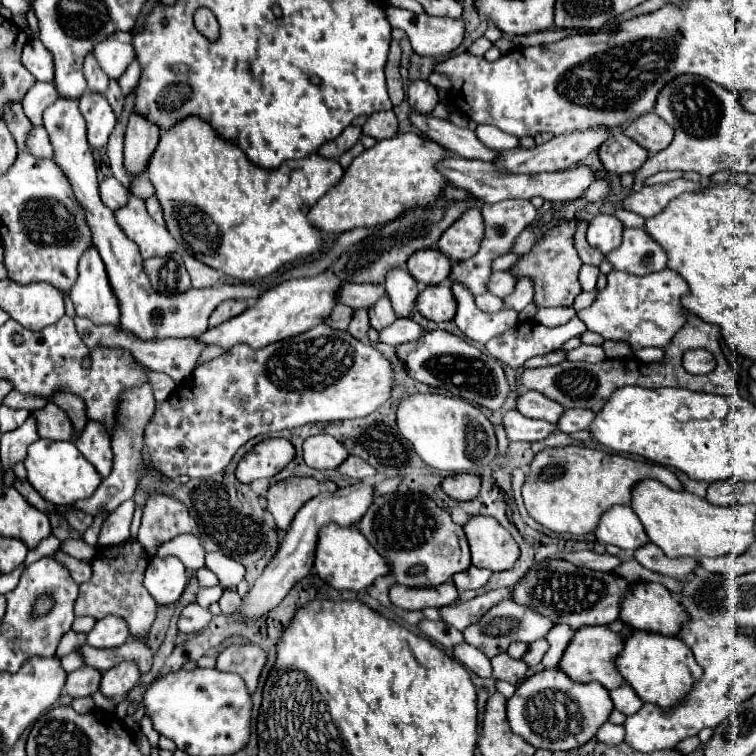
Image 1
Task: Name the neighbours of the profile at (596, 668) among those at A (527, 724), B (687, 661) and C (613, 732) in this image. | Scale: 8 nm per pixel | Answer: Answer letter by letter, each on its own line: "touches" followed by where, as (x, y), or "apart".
A: touches (582, 682)
B: touches (617, 655)
C: apart

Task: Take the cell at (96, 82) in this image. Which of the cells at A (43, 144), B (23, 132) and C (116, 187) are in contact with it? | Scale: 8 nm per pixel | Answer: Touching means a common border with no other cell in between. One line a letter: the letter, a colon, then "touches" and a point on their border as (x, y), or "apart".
A: apart
B: apart
C: apart

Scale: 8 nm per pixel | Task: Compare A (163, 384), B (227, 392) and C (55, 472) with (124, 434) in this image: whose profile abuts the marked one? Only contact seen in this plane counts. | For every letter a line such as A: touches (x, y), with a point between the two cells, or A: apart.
A: touches (152, 390)
B: touches (145, 426)
C: touches (91, 496)

